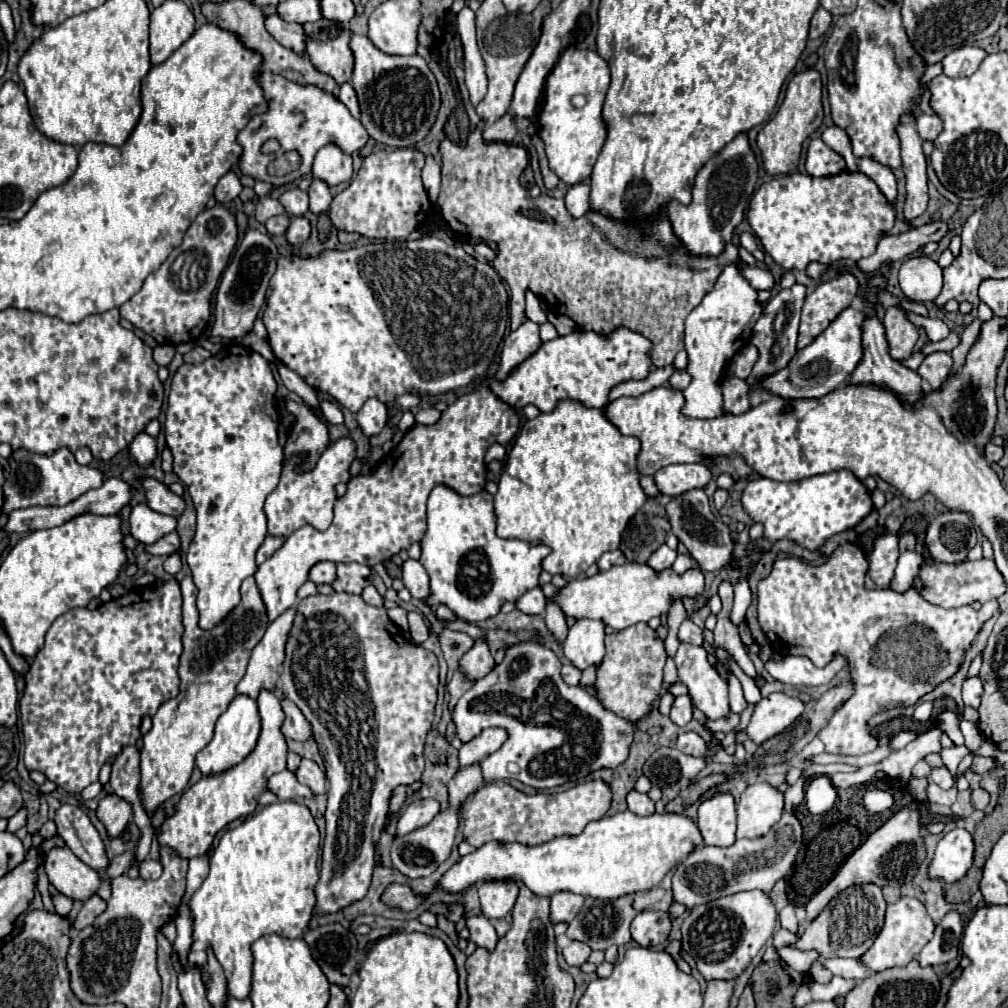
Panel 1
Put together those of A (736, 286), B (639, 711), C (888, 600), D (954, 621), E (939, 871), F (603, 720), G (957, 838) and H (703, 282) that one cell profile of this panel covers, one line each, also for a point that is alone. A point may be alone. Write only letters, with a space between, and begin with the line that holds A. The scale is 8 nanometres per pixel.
A
B
C D
E G
F
H

